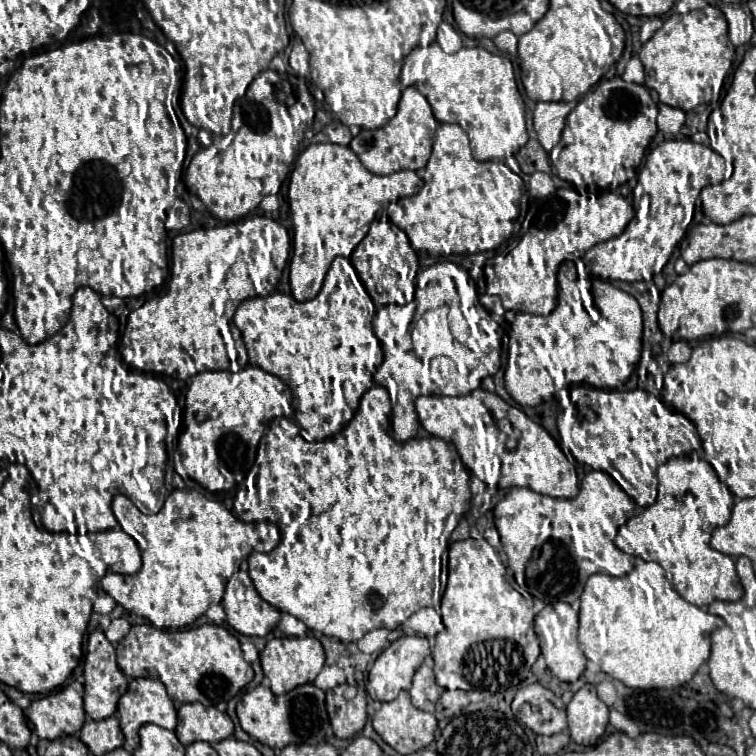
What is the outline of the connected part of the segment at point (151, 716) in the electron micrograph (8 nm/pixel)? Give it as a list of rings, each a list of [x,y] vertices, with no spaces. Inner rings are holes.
[[[131,679],[127,691],[121,695],[117,705],[121,731],[125,743],[133,749],[139,747],[139,727],[155,723],[165,729],[175,729],[177,711],[169,699],[165,685],[157,679]]]

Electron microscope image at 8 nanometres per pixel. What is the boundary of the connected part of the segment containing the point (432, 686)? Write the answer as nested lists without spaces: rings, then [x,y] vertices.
[[[421,665],[413,677],[413,687],[409,689],[409,693],[411,693],[411,701],[417,709],[433,713],[437,697],[441,695],[439,685],[435,683],[433,669],[429,669],[427,665]]]

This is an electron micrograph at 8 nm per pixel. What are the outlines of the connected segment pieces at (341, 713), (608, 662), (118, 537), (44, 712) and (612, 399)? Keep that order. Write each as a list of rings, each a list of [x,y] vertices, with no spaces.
[[[339,685],[335,689],[329,689],[327,697],[325,697],[329,723],[339,739],[349,739],[349,737],[361,733],[361,729],[365,727],[365,721],[367,721],[365,691],[361,689],[355,699],[347,701],[343,697],[345,687],[347,685]]]
[[[637,561],[635,569],[631,573],[627,573],[625,577],[611,577],[611,575],[603,575],[603,573],[595,573],[587,579],[585,583],[585,591],[581,595],[581,611],[579,611],[579,647],[585,653],[587,659],[601,663],[603,671],[607,675],[611,675],[613,679],[619,679],[623,685],[631,687],[631,689],[675,689],[681,687],[683,683],[689,683],[693,679],[693,675],[697,673],[697,669],[709,659],[711,653],[711,633],[713,629],[719,627],[719,617],[703,611],[701,607],[695,607],[691,603],[687,603],[671,585],[671,581],[665,575],[665,569],[659,563],[645,563],[645,561]]]
[[[121,529],[101,531],[95,535],[95,545],[101,551],[101,559],[105,559],[109,571],[131,575],[141,567],[141,551],[133,537],[129,537]]]
[[[71,681],[61,691],[33,701],[25,713],[41,739],[73,735],[85,723],[83,685]]]
[[[575,385],[569,389],[571,405],[564,409],[557,418],[557,428],[560,436],[560,447],[573,465],[585,464],[593,467],[595,471],[607,473],[607,463],[625,479],[623,491],[633,497],[639,507],[649,507],[657,499],[657,467],[671,457],[685,455],[693,451],[691,435],[695,435],[693,423],[663,405],[663,401],[643,389],[635,391],[615,391],[615,389],[595,389],[587,385]]]

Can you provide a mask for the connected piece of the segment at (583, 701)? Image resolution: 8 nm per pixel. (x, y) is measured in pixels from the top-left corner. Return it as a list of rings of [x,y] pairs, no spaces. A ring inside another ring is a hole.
[[[583,685],[567,705],[569,733],[577,745],[595,745],[609,723],[609,709],[597,697],[595,685]]]

